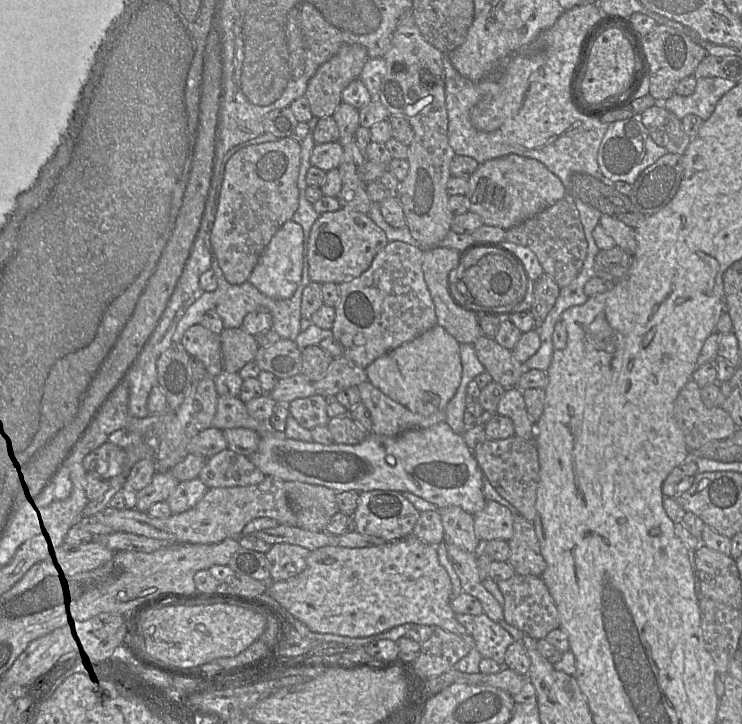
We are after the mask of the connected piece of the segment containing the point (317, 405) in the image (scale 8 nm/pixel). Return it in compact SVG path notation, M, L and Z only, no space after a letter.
M318 394L295 399L287 404L287 408L299 425L308 430L316 426L327 426L330 420L325 397Z

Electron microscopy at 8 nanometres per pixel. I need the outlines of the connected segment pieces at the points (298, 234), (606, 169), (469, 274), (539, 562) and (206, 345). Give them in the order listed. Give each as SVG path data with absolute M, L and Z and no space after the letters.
M293 220L284 223L271 239L254 267L248 281L264 295L289 299L296 292L303 270L303 229Z
M639 117L618 120L608 124L597 153L597 162L604 178L610 183L624 181L633 184L640 173L667 154L665 147L658 146Z
M489 254L468 268L462 279L474 298L474 303L482 308L480 313L503 314L516 307L524 299L527 281L521 278L521 275L521 271L518 271L509 259Z
M514 513L513 535L507 542L510 549L507 562L515 573L541 576L547 564L540 552L533 523L519 513Z
M200 324L191 326L180 341L190 357L200 360L211 377L223 371L220 336Z

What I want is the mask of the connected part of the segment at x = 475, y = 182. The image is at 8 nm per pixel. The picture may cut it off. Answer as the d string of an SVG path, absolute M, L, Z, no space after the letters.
M509 154L479 164L468 182L468 191L465 196L469 202L469 211L479 215L483 224L499 227L503 230L508 230L534 217L567 194L561 180L550 172L544 164L533 158L516 154Z

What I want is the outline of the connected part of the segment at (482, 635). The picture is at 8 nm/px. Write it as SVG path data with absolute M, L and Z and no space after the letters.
M456 614L456 620L463 625L467 634L475 642L475 649L482 658L489 658L501 666L505 662L505 653L515 639L497 622L491 620L486 614Z

